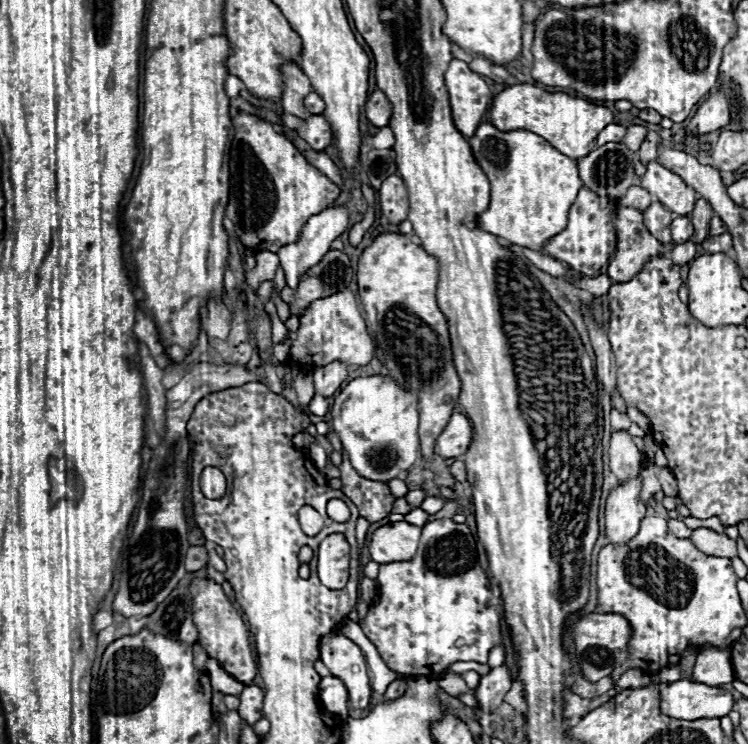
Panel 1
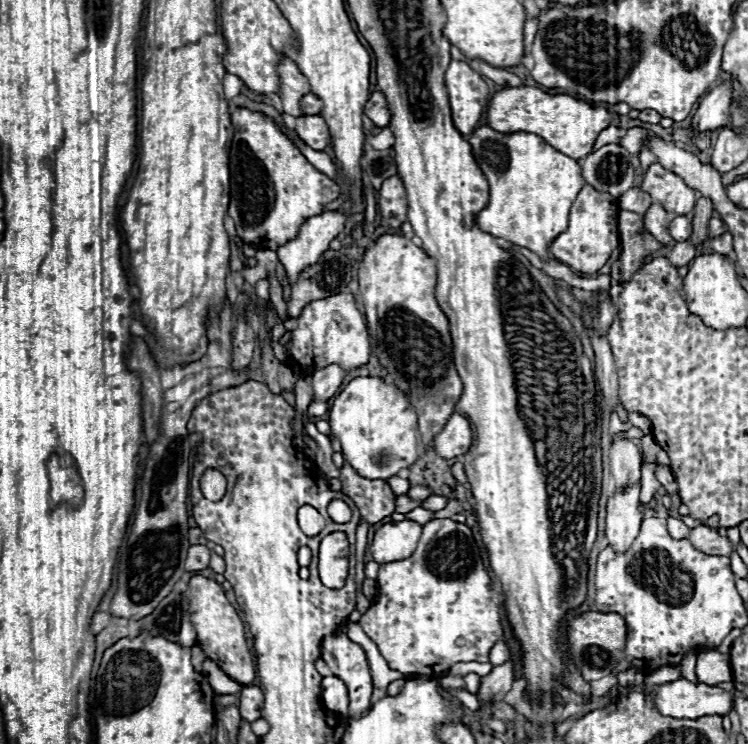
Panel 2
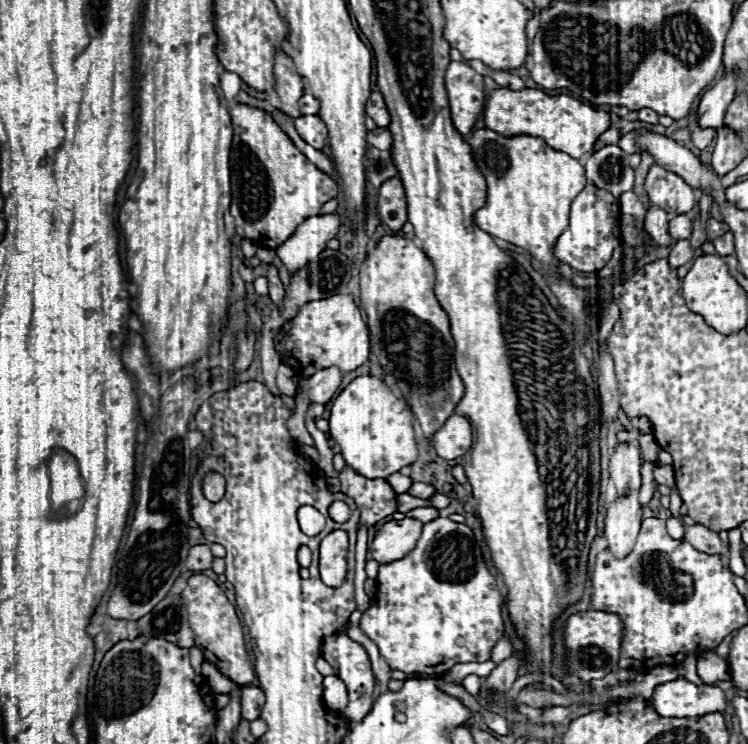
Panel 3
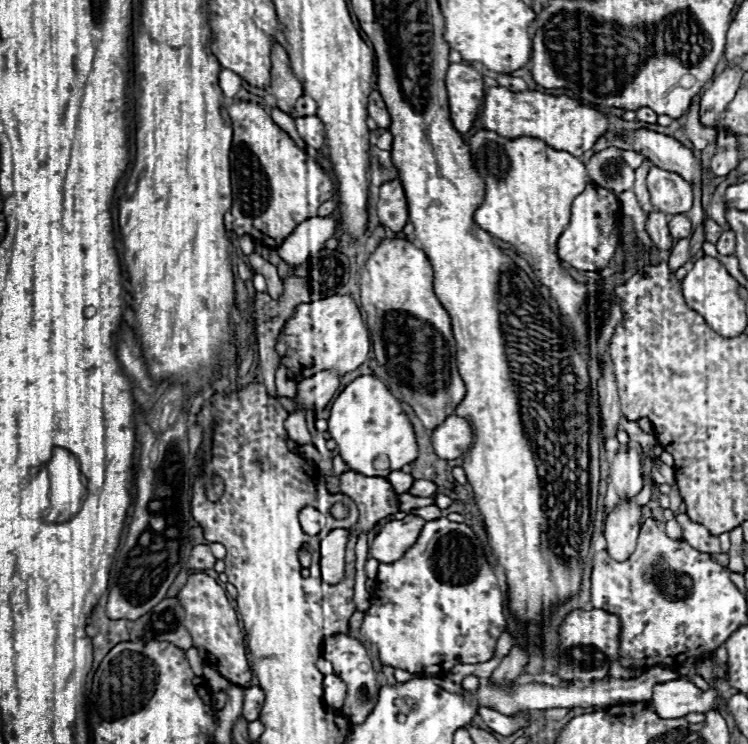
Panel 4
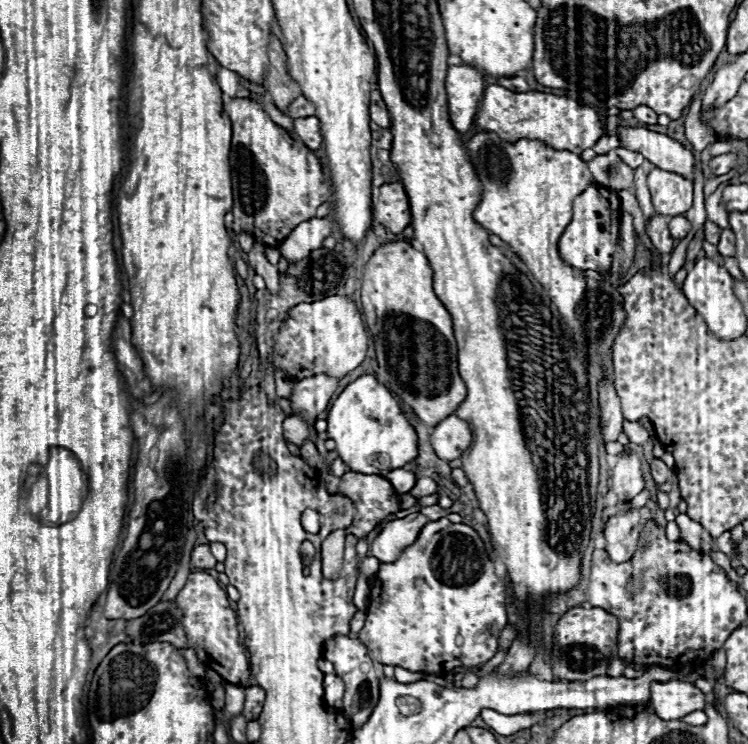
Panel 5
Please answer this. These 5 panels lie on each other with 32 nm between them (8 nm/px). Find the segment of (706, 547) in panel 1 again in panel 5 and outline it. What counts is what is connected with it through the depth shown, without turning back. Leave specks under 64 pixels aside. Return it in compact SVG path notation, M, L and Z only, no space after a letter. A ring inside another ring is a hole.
M678 514L676 524L680 526L680 540L688 542L688 546L692 546L694 550L712 550L714 548L714 538L710 538L706 534L706 530L698 522L690 520L686 514Z

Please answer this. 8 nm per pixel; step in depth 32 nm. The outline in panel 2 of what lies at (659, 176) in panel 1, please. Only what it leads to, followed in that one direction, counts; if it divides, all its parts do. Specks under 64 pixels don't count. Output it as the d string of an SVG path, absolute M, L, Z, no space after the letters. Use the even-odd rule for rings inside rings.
M652 164L644 176L642 190L650 194L654 204L660 204L664 210L676 216L684 216L694 210L696 196L690 186L684 184L680 176L670 170L664 170L660 164Z

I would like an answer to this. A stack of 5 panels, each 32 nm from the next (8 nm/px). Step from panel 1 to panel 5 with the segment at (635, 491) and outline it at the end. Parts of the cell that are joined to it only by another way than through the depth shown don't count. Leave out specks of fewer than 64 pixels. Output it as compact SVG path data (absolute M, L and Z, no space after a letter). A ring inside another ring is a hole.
M630 510L626 514L612 516L606 522L606 530L604 530L606 552L612 562L616 562L616 564L628 562L634 556L640 530L642 530L642 524L640 524L638 510Z

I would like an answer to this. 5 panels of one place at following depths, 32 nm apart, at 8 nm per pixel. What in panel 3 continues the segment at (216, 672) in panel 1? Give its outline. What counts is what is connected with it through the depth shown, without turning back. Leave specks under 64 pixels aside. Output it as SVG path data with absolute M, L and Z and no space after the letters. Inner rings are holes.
M204 662L202 674L204 674L204 678L206 678L208 684L210 684L210 688L212 688L216 694L228 694L228 692L240 688L240 686L236 686L232 680L224 678L224 676L216 670L216 666L212 666L210 662Z

